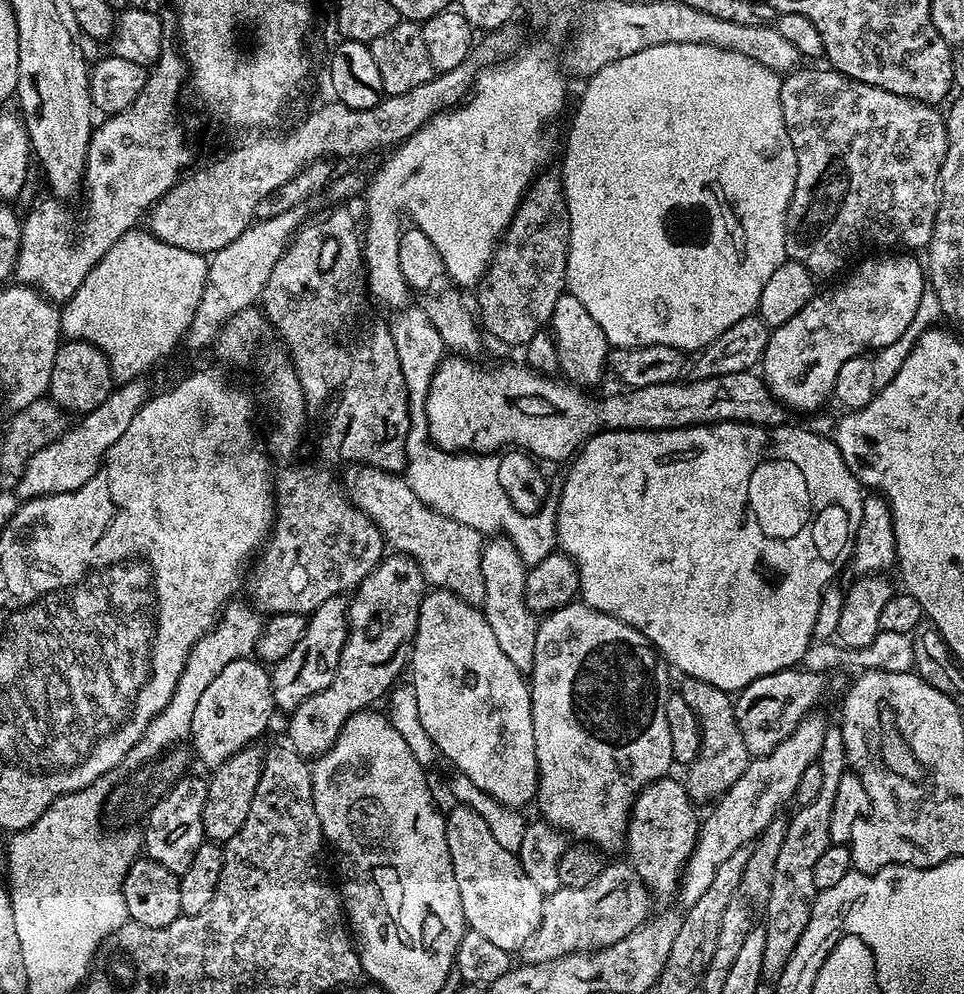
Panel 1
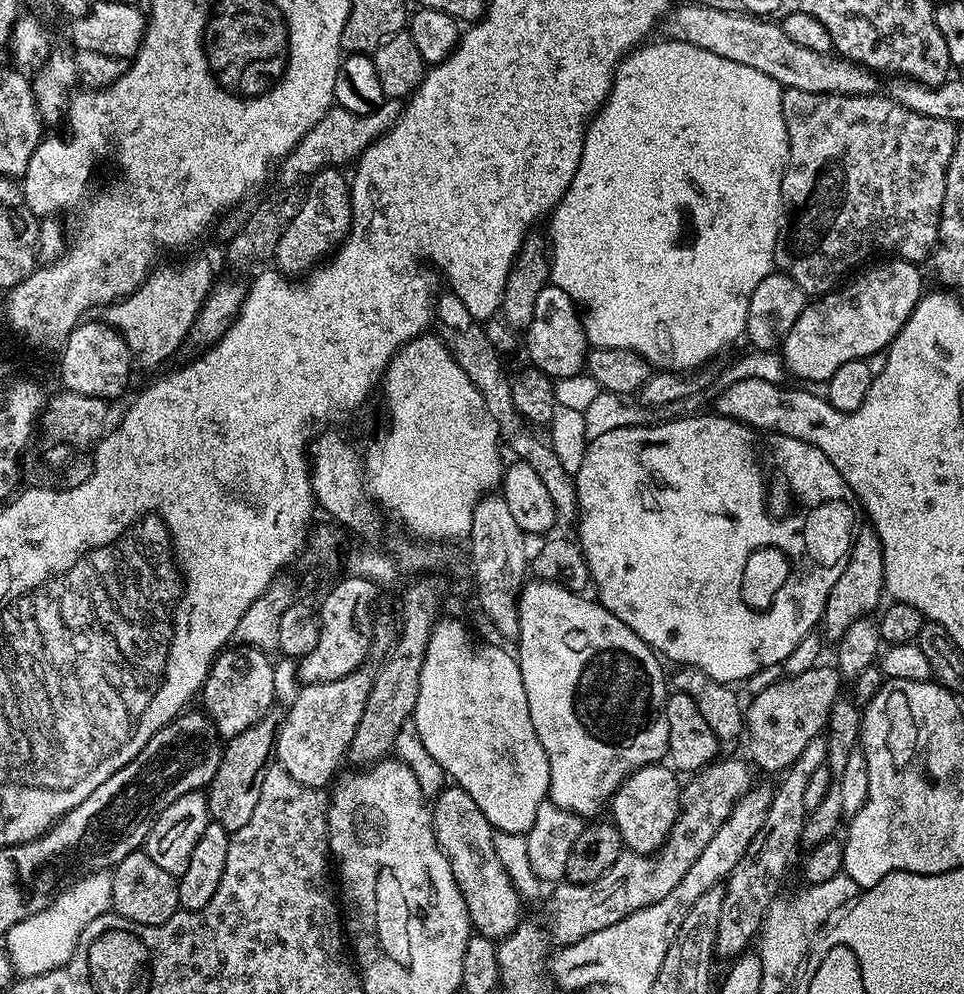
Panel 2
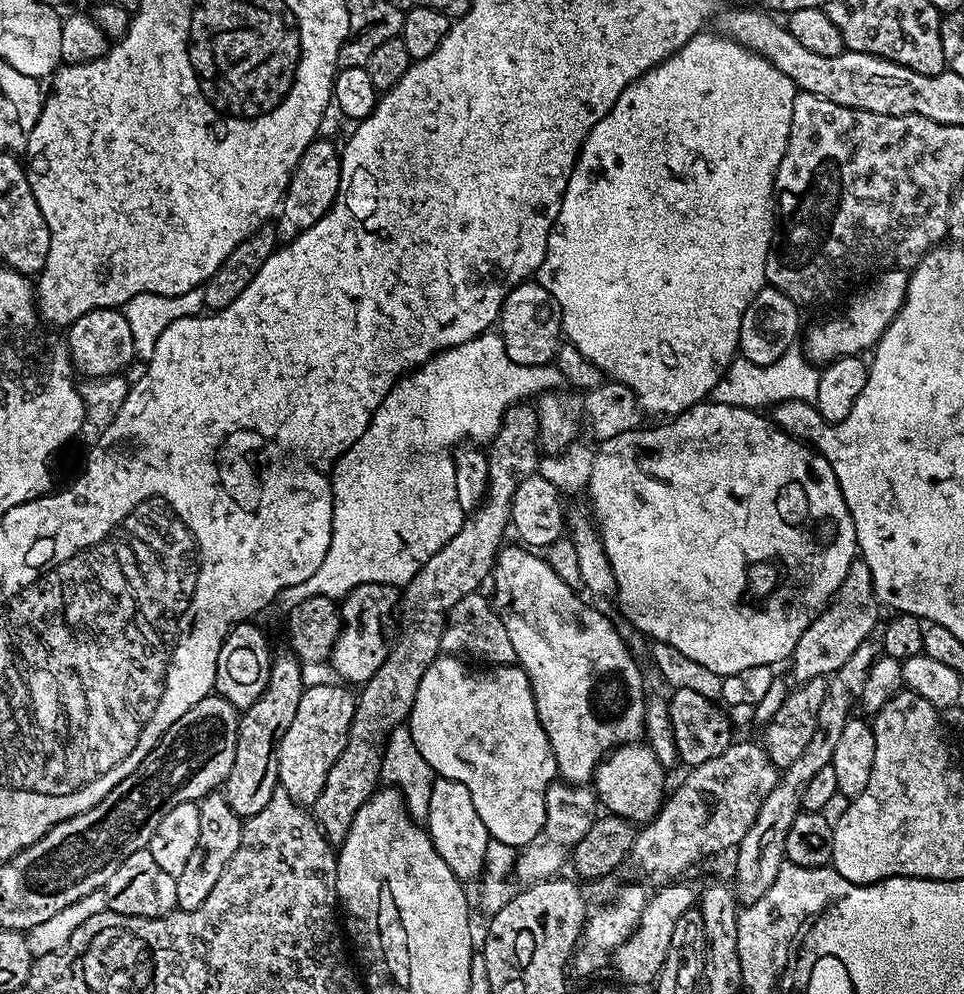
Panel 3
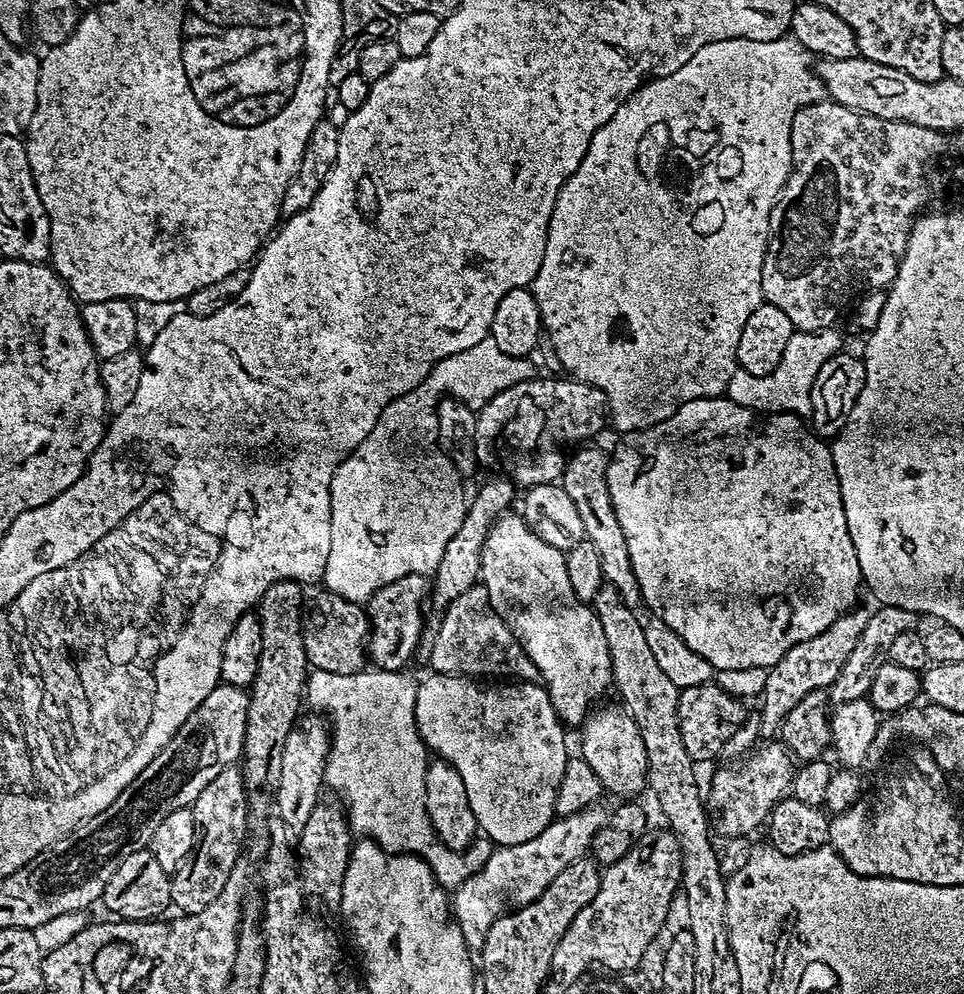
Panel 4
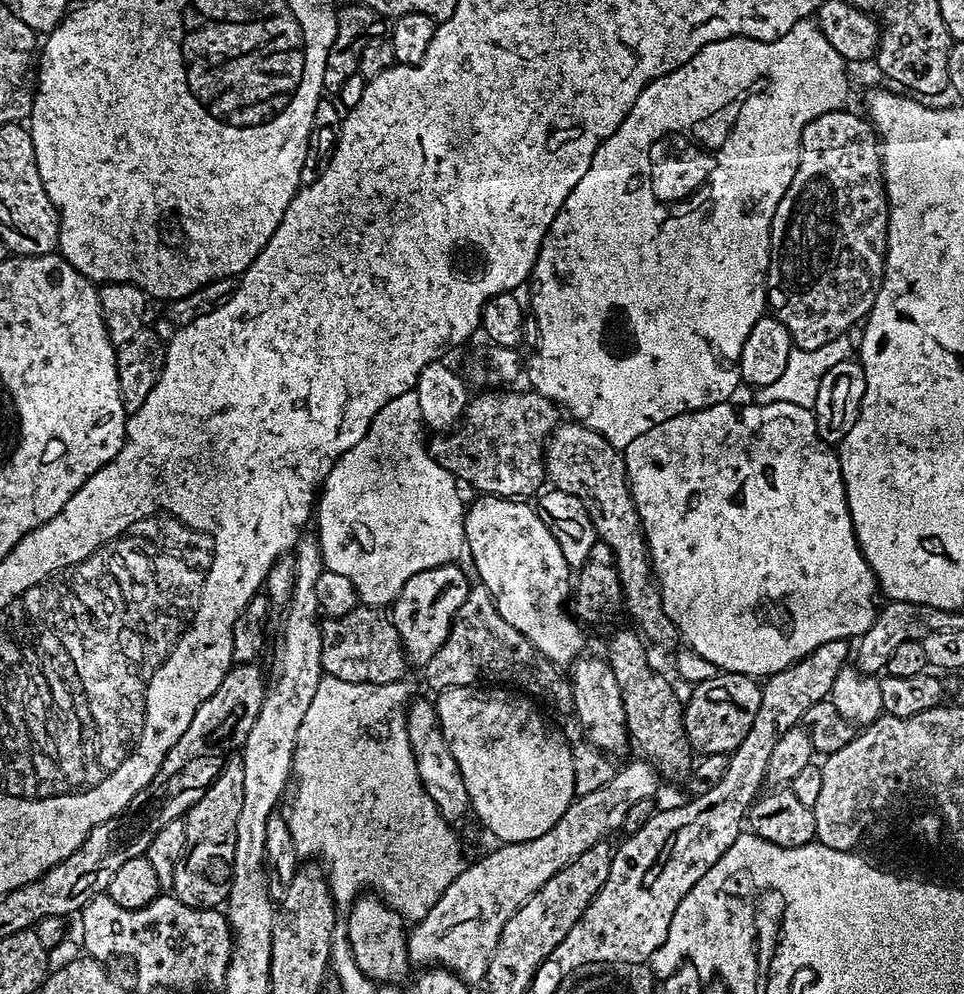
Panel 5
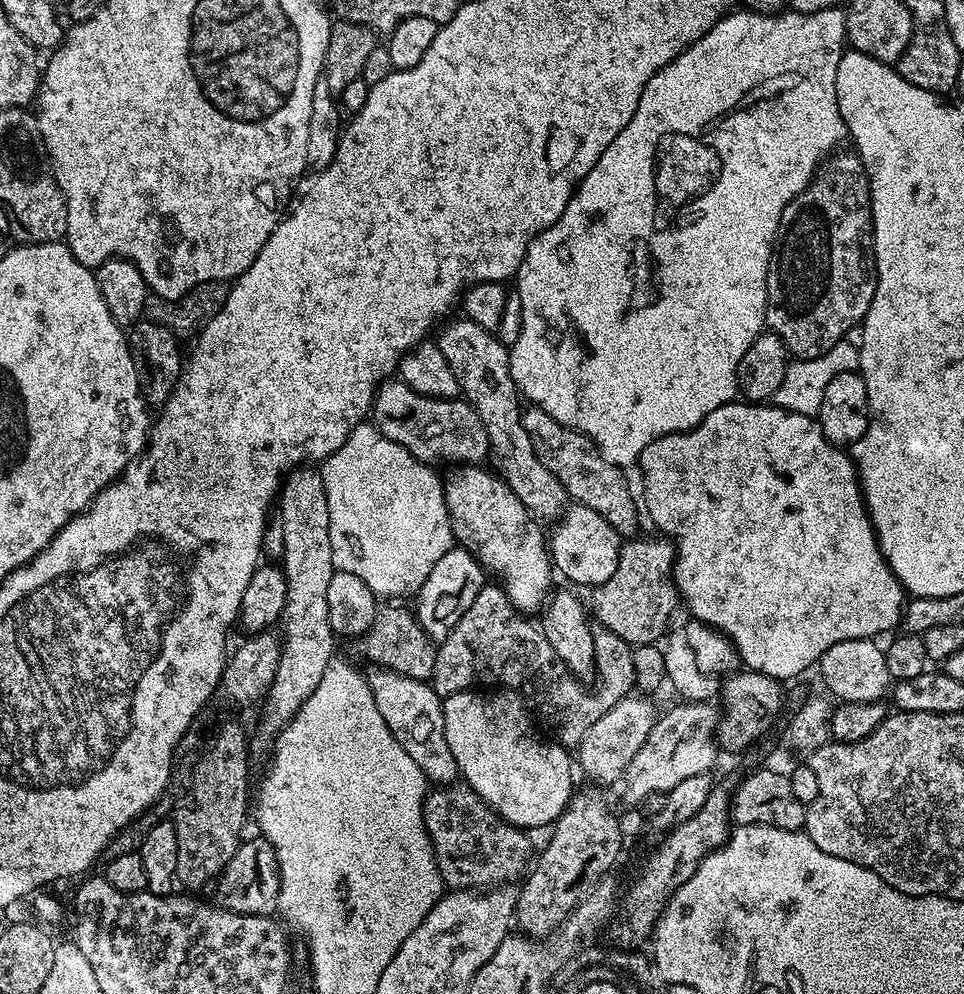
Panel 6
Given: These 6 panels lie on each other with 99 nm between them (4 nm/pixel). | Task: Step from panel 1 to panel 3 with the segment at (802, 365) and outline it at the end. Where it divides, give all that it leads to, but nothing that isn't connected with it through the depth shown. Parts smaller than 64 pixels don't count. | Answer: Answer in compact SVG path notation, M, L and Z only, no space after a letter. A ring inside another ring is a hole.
M902 268L887 269L875 277L861 292L856 292L848 300L848 305L837 316L816 324L802 336L802 351L813 364L823 366L832 364L838 358L859 356L861 352L875 349L882 334L904 305L908 289L909 273Z

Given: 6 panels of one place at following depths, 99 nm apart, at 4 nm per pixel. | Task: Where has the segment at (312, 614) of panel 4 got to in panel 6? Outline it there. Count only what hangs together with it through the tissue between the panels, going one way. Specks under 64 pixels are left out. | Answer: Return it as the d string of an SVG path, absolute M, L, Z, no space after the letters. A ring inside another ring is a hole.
M381 607L376 613L373 624L355 641L356 652L364 660L369 660L376 668L389 668L391 672L402 674L406 678L431 681L434 674L434 660L437 645L422 630L415 615L404 608Z

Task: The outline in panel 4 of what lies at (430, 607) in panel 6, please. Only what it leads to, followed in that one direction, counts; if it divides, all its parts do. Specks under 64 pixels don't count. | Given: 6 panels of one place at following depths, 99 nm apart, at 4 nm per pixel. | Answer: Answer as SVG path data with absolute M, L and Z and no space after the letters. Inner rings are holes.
M410 574L406 578L398 578L398 582L390 582L390 586L382 586L366 605L370 621L370 635L366 645L367 655L377 669L385 672L399 672L407 669L408 659L416 652L420 644L420 631L424 628L424 600L430 596L430 580L428 576Z

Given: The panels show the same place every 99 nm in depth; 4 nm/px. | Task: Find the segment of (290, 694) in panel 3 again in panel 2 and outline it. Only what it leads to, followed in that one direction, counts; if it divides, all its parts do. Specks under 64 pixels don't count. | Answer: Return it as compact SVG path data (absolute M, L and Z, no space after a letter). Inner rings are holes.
M279 711L268 712L254 726L242 730L242 734L231 737L223 745L220 753L220 765L214 774L211 784L206 789L208 798L208 815L215 823L220 824L229 834L237 832L254 814L258 798L262 794L262 781L266 770L273 763L276 751L276 736L280 732Z

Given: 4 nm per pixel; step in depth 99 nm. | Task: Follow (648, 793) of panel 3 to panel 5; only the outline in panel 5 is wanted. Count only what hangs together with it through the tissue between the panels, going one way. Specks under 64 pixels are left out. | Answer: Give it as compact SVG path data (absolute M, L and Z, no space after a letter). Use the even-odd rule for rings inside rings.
M588 655L577 656L570 665L572 708L581 730L584 731L583 739L609 754L624 752L630 745L630 737L626 710L622 706L622 690L618 690L618 678L614 678L614 670L603 655Z

